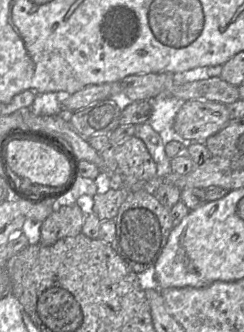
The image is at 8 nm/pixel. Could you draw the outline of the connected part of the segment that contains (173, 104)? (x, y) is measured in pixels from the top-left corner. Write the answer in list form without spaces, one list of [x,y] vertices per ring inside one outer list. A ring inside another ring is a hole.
[[[167,89],[147,101],[152,107],[152,114],[146,123],[160,135],[165,144],[177,140],[174,120],[186,101],[171,96]]]

